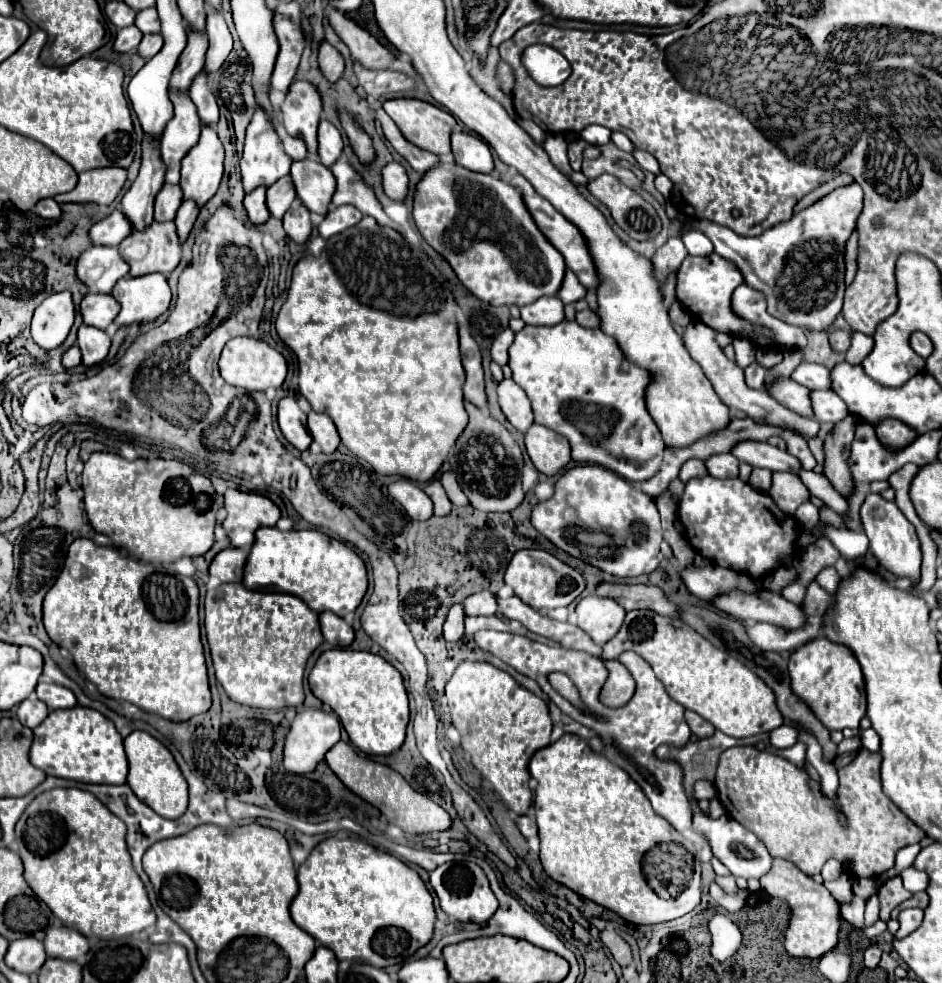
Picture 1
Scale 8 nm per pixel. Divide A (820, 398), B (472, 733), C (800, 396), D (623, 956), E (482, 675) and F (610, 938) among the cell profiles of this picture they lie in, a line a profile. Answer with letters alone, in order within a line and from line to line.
A
B E
C
D F

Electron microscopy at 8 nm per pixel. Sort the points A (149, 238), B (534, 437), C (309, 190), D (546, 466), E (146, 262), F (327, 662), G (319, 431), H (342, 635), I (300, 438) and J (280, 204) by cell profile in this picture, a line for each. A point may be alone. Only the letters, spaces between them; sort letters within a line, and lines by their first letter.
A E
B D
C
F
G
H
I
J

